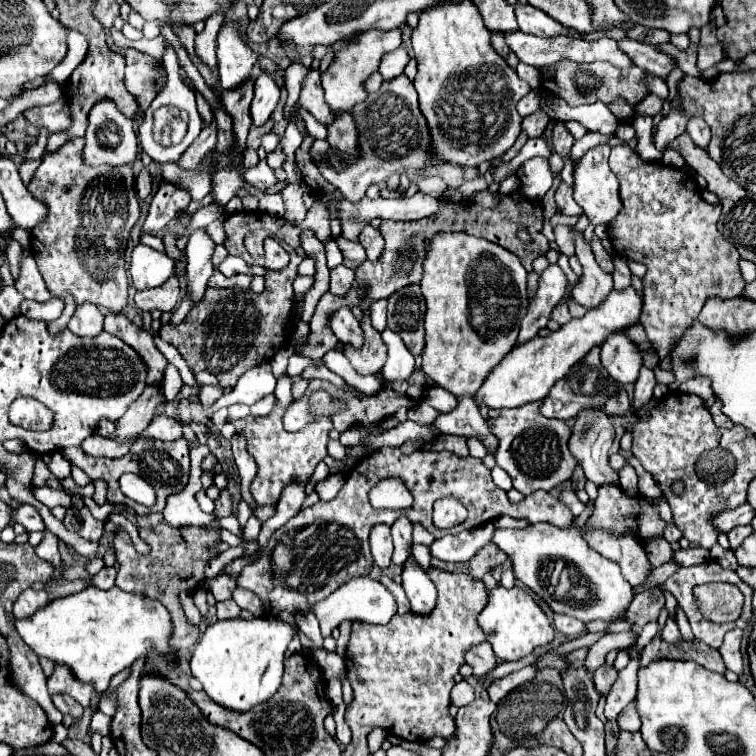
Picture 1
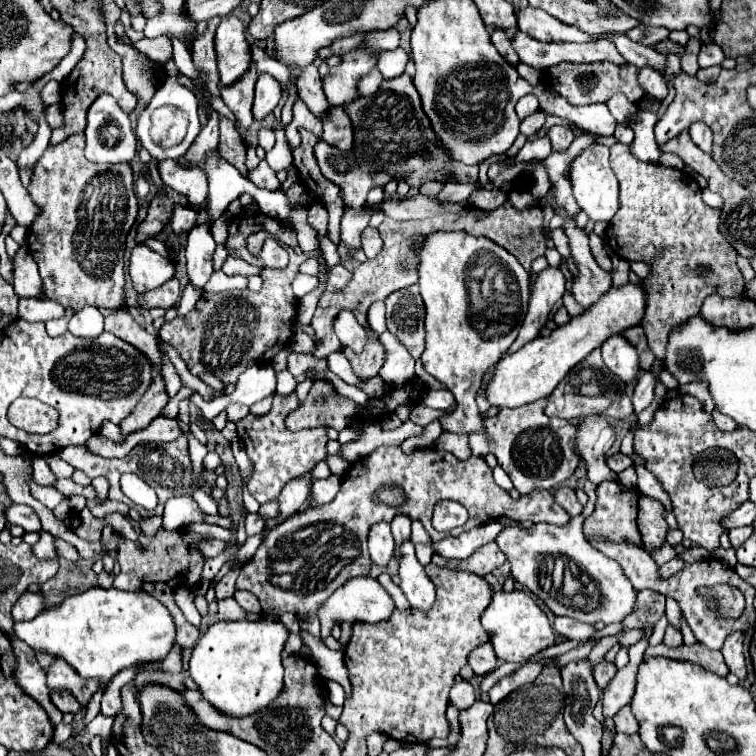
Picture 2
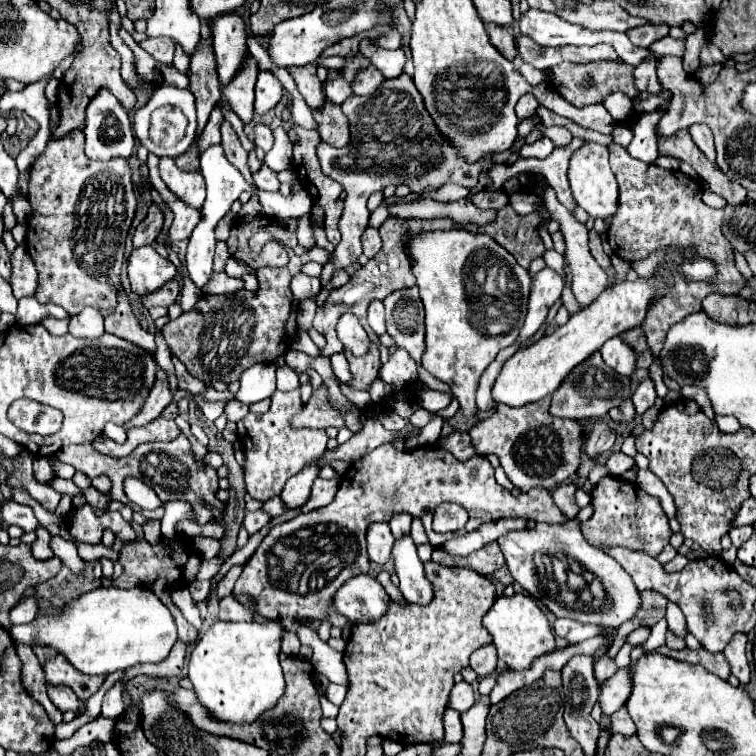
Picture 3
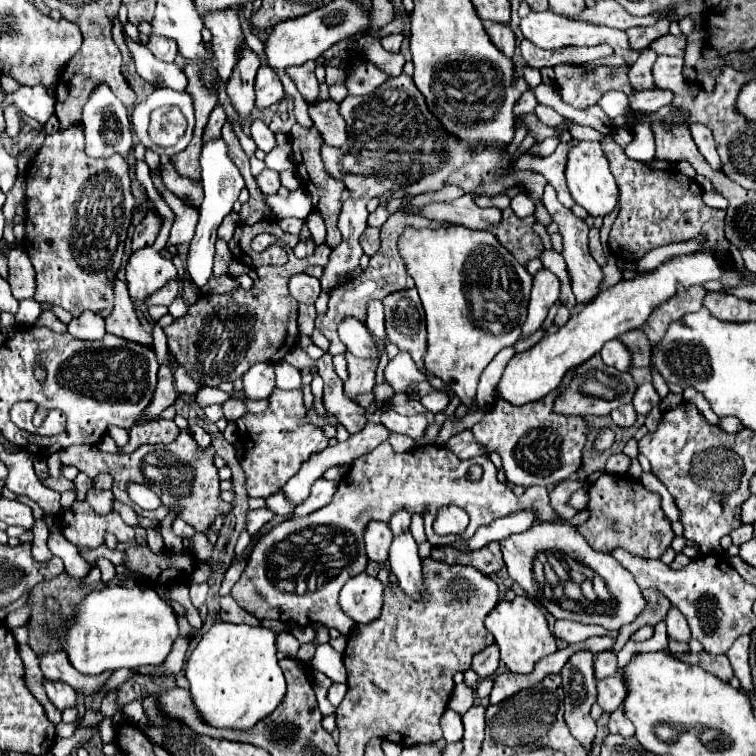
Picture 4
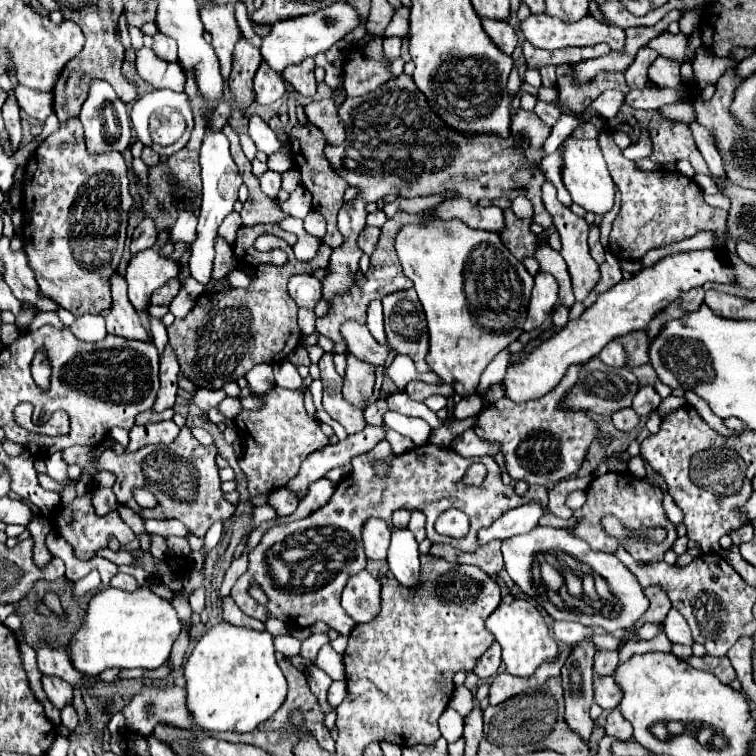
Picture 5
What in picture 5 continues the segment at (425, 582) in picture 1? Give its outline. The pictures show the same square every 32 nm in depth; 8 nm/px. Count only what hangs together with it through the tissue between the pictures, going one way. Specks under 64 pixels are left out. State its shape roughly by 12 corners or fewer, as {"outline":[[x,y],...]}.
{"outline":[[390,528],[388,566],[416,586],[418,542],[408,528]]}

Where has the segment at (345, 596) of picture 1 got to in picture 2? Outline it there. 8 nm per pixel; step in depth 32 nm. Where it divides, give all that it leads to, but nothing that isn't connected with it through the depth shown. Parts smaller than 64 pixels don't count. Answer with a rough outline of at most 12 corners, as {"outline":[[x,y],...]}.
{"outline":[[370,576],[340,586],[320,608],[320,636],[336,620],[382,622],[394,610],[390,594]]}

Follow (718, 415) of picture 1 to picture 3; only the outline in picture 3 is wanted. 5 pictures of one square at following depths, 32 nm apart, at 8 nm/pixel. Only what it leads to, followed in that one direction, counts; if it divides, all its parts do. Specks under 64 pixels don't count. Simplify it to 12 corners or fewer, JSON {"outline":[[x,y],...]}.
{"outline":[[716,416],[722,432],[730,434],[740,428],[738,420]]}

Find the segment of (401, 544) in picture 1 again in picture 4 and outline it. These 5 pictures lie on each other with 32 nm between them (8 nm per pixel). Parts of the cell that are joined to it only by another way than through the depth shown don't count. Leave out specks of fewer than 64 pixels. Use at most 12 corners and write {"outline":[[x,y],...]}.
{"outline":[[394,512],[392,532],[404,532],[410,526],[410,512]]}

